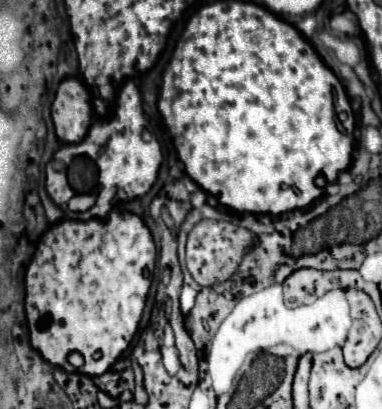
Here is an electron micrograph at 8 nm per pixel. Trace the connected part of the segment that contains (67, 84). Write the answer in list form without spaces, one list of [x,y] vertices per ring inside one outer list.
[[[69,77],[61,81],[51,105],[51,117],[61,143],[83,141],[93,121],[93,105],[81,79]]]

